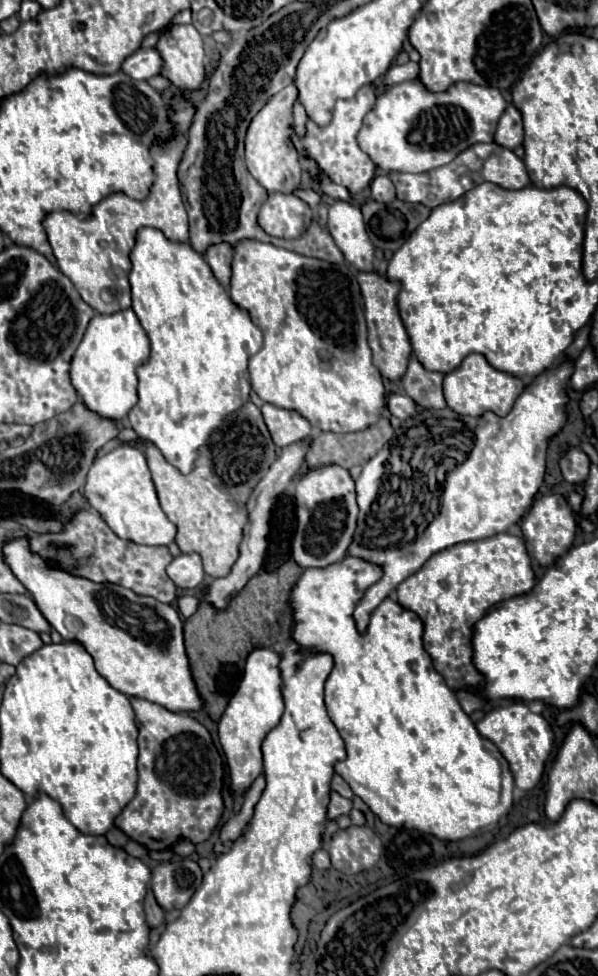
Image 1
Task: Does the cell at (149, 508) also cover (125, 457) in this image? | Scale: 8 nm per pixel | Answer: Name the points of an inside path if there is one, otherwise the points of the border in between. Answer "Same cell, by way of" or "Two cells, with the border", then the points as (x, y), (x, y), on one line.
Same cell, by way of (143, 481)

